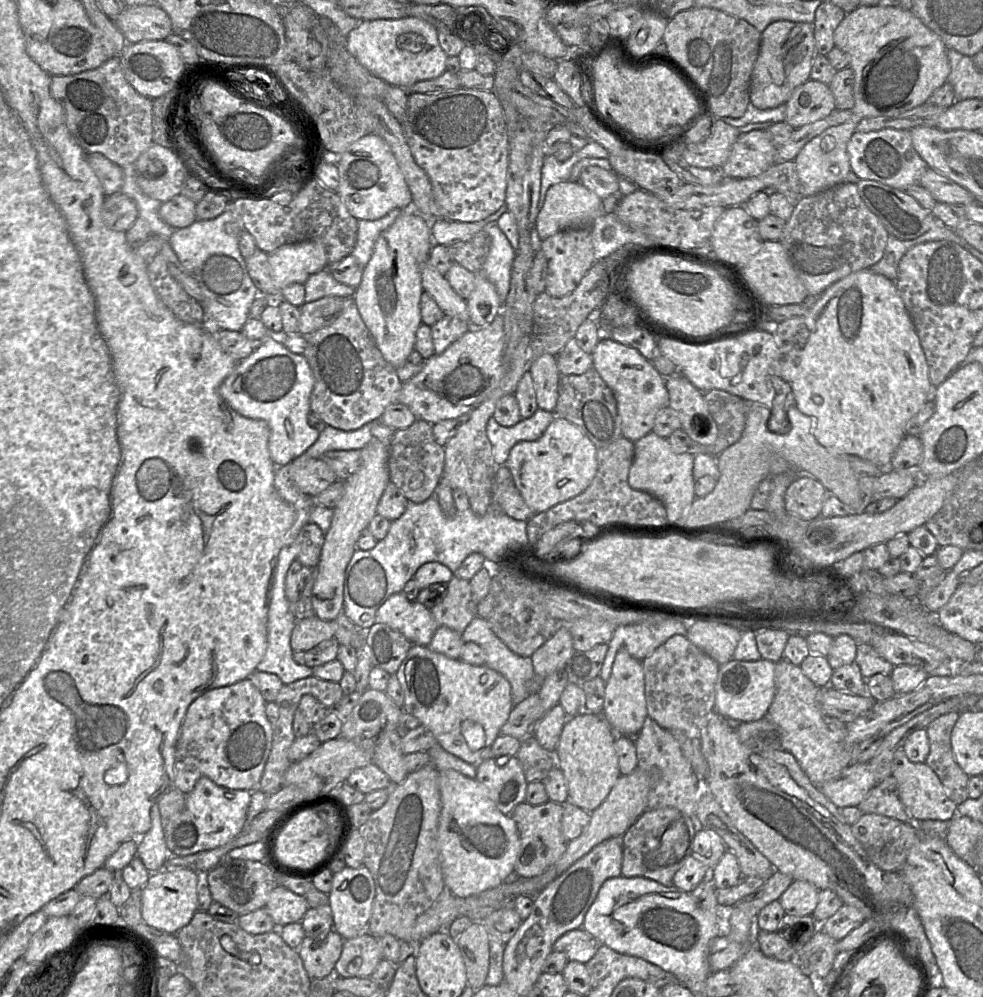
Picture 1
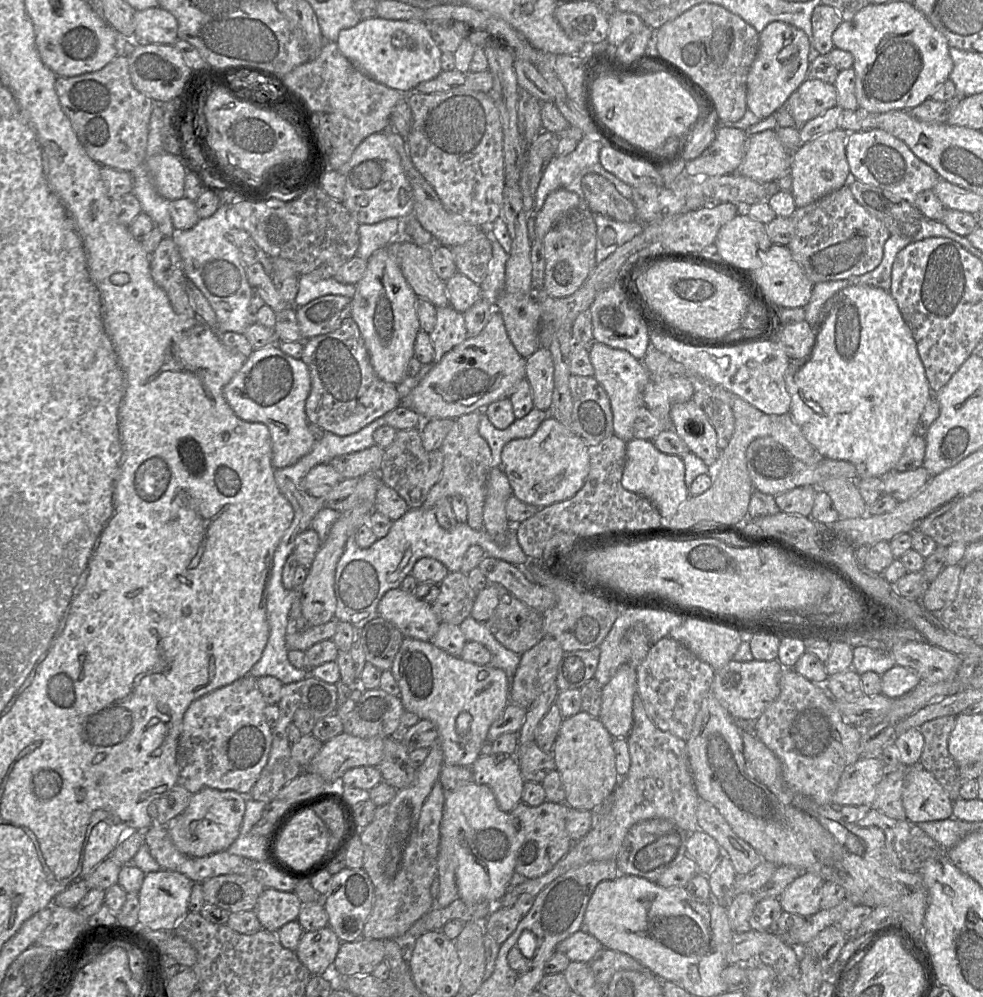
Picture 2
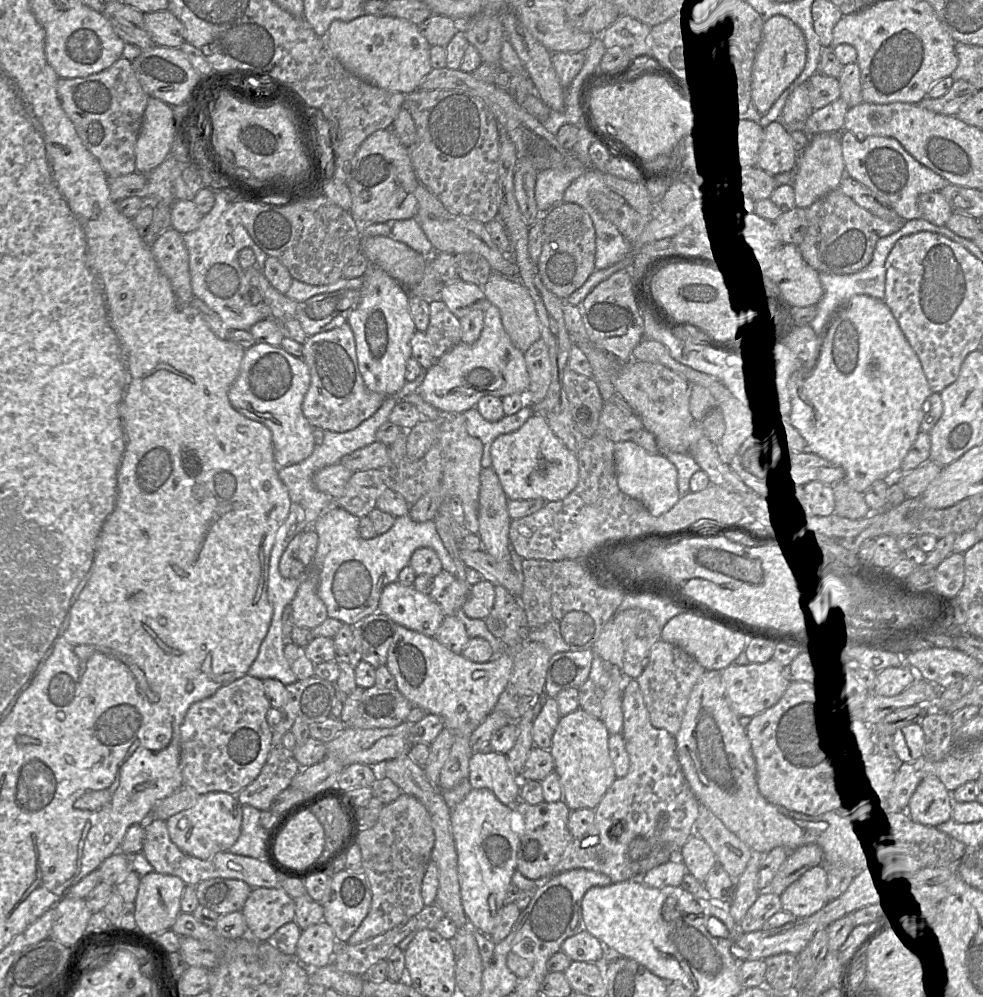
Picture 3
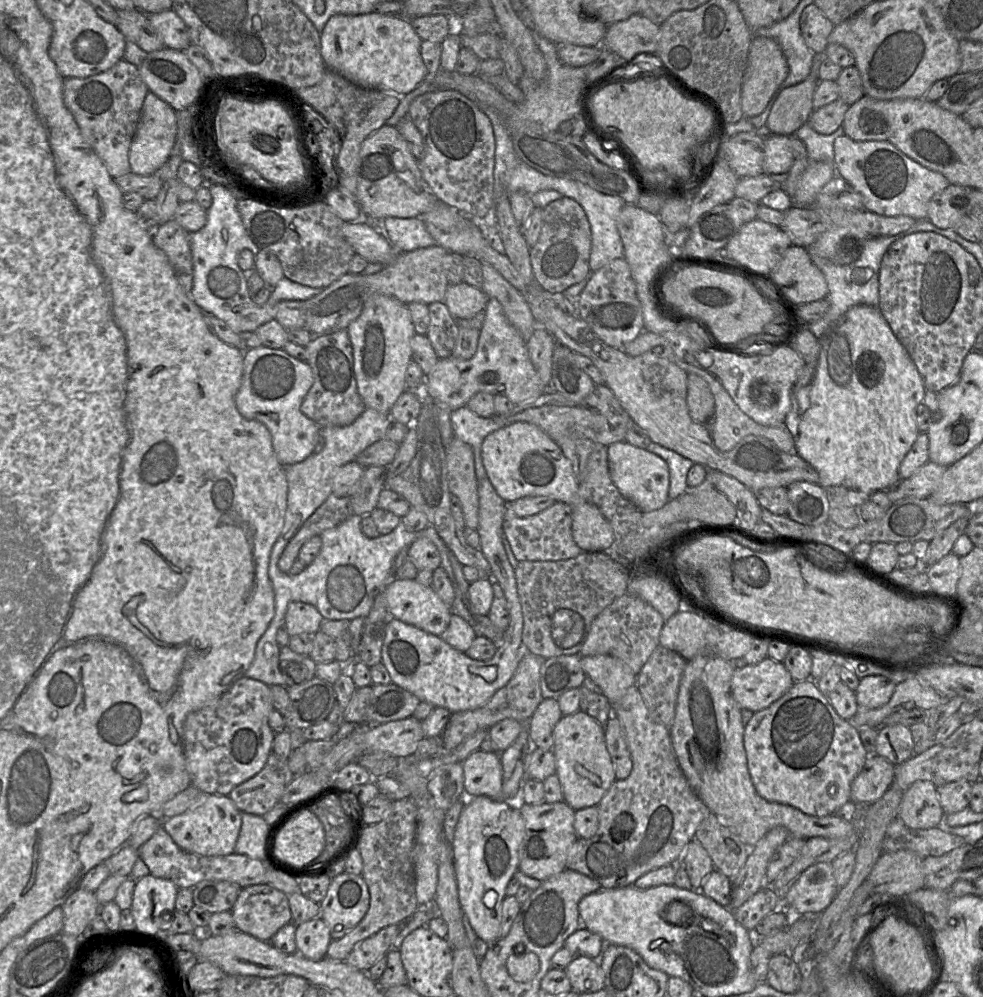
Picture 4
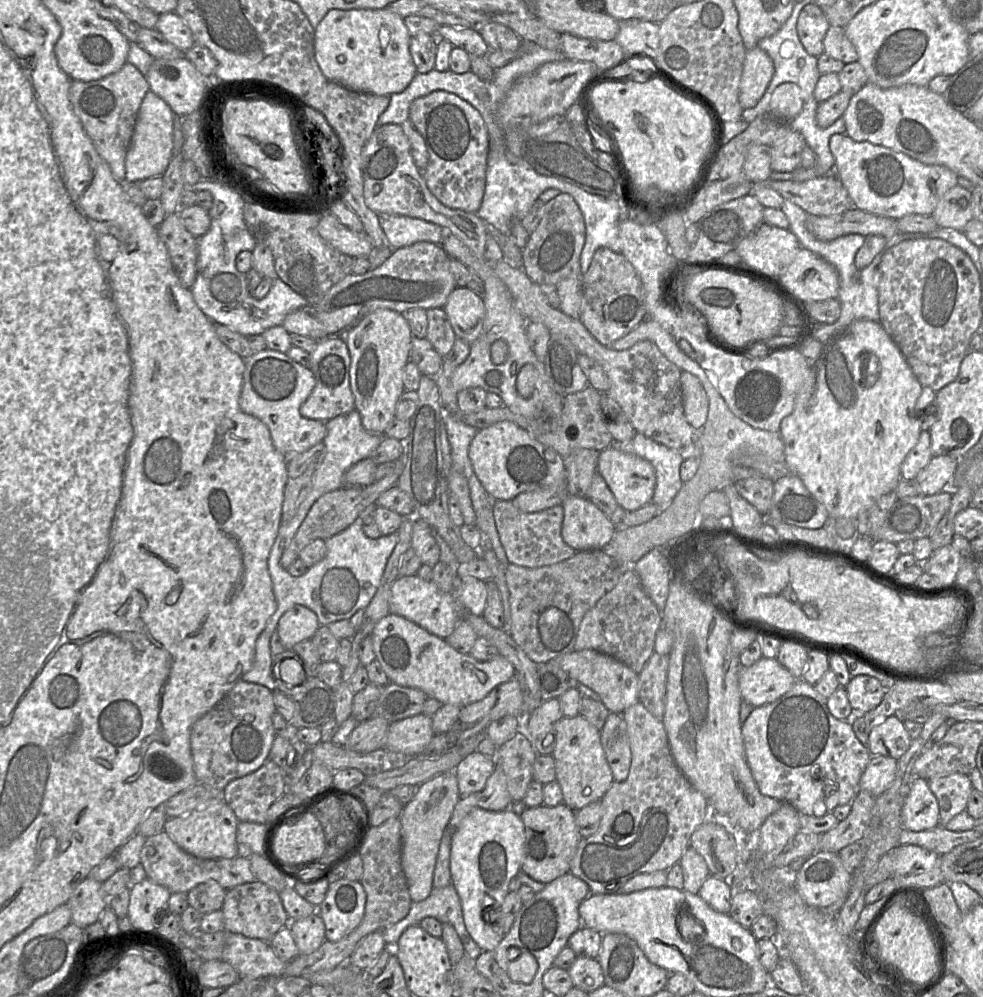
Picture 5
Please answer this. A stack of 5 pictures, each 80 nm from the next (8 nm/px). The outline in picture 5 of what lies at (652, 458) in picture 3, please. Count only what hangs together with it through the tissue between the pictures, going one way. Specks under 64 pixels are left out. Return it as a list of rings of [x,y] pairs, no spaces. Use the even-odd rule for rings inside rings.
[[[611,445],[600,451],[597,472],[625,511],[633,511],[652,502],[656,477],[649,461]]]

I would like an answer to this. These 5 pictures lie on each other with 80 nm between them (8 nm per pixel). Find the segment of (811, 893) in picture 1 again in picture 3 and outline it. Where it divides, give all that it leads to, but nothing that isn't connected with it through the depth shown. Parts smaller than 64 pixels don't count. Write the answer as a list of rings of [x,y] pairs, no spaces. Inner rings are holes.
[[[824,865],[806,871],[782,893],[782,910],[796,918],[808,917],[821,910],[829,902],[827,879],[828,871]]]

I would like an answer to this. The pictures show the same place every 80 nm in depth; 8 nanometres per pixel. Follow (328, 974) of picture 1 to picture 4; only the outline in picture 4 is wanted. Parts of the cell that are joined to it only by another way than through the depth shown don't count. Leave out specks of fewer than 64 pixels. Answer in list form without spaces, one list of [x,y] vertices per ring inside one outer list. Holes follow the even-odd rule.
[[[317,917],[296,926],[295,941],[295,954],[308,960],[320,961],[326,957],[332,939],[324,921]]]

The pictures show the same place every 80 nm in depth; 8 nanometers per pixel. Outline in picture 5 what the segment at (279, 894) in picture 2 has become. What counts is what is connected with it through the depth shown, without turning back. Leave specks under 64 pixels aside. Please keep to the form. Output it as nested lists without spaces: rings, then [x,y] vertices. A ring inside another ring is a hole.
[[[257,880],[227,890],[221,911],[224,916],[225,931],[265,942],[269,942],[278,931],[289,926],[291,922],[279,892]]]

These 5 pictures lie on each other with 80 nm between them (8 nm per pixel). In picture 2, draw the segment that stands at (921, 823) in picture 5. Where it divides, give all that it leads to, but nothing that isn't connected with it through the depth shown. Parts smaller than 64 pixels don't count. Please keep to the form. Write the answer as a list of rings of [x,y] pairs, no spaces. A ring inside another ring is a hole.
[[[919,762],[906,766],[902,802],[906,819],[915,824],[953,816],[953,800]]]

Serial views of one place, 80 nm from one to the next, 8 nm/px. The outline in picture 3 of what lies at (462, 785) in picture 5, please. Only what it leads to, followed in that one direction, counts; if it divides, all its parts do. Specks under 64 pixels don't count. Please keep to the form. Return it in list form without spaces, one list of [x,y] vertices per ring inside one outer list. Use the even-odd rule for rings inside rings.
[[[474,751],[469,761],[468,780],[472,789],[486,788],[505,805],[520,800],[521,780],[511,769],[506,754]]]

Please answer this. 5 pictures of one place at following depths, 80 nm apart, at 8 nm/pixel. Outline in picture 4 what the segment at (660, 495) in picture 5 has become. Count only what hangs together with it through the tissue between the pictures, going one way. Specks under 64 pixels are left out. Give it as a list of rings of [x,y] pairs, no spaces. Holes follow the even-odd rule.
[[[651,442],[647,448],[647,451],[662,458],[669,468],[669,500],[676,499],[680,495],[684,494],[687,489],[687,474],[689,469],[694,463],[677,454],[676,452],[669,450]]]

